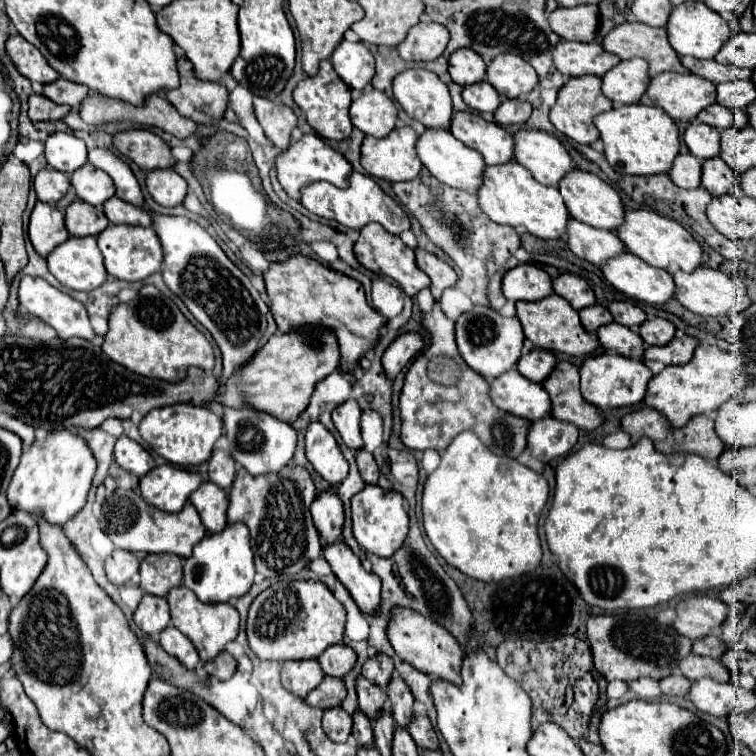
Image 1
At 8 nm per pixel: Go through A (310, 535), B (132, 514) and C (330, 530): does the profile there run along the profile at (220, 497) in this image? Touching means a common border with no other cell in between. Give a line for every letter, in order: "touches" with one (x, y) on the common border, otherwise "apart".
A: touches (227, 507)
B: touches (199, 515)
C: apart

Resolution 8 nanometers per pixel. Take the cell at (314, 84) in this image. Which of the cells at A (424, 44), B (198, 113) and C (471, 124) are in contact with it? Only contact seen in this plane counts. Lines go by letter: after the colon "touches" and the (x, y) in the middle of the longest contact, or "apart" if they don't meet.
A: apart
B: apart
C: apart

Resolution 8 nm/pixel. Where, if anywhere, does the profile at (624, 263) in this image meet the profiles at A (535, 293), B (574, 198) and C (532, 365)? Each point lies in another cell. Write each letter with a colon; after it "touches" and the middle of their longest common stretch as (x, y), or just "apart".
A: apart
B: apart
C: apart

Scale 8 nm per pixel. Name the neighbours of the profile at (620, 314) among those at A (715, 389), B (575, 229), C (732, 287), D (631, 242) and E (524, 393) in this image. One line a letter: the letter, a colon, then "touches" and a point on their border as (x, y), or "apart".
A: apart
B: apart
C: apart
D: apart
E: apart

